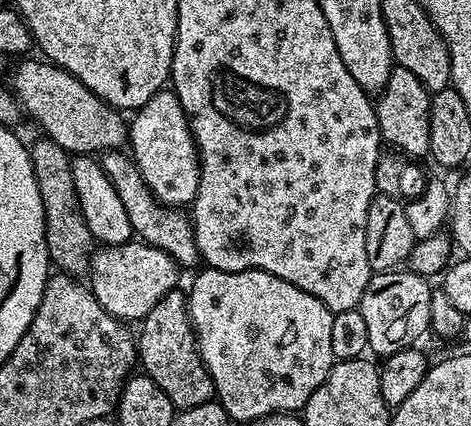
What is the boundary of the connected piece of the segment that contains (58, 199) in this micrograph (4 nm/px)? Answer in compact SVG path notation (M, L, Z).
M39 138L34 145L30 145L31 161L33 162L33 174L37 178L37 188L41 190L41 202L45 206L45 226L47 227L47 255L50 263L55 264L60 273L76 278L83 278L91 270L91 254L93 241L89 222L85 222L85 214L81 214L81 202L77 202L77 182L73 182L73 156L61 146L57 146L52 140Z

